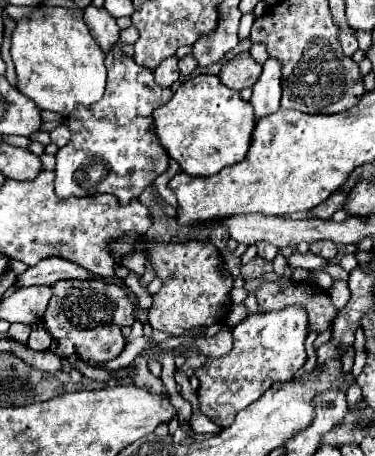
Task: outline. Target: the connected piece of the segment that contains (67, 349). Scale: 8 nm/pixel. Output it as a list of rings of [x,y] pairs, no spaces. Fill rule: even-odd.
[[[68,338],[54,340],[50,346],[50,350],[62,358],[67,358],[72,354],[77,354],[73,343]]]

